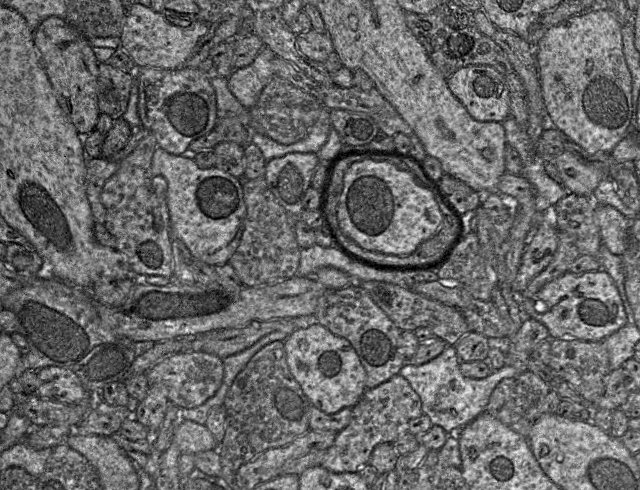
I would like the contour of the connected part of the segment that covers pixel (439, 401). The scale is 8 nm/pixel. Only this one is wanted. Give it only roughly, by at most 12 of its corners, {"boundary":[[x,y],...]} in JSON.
{"boundary":[[454,345],[399,371],[433,425],[456,434],[485,412],[501,380],[462,374]]}

